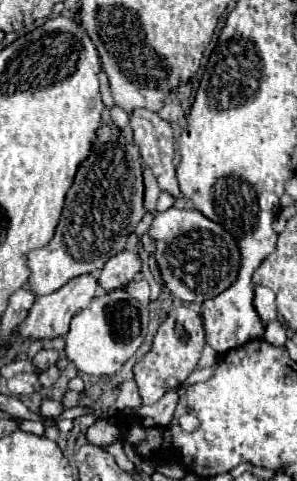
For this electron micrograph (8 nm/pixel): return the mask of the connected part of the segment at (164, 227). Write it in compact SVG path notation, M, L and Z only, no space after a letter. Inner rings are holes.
M169 208L159 212L149 230L157 242L155 258L163 282L179 300L201 304L203 300L219 296L237 280L241 268L237 240L221 224L205 218L199 210Z

